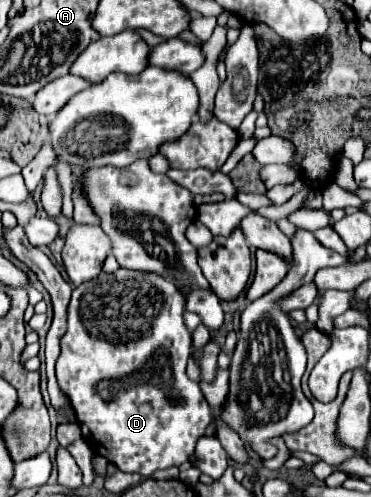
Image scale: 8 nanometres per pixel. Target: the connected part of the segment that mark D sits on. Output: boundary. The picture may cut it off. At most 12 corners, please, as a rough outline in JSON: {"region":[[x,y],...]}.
{"region":[[149,271],[75,287],[57,383],[95,455],[193,455],[185,295]]}

